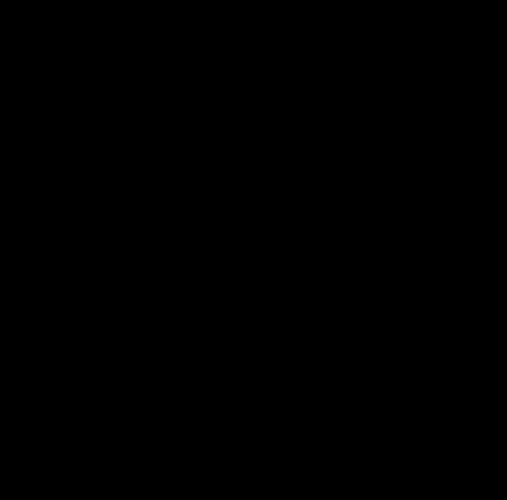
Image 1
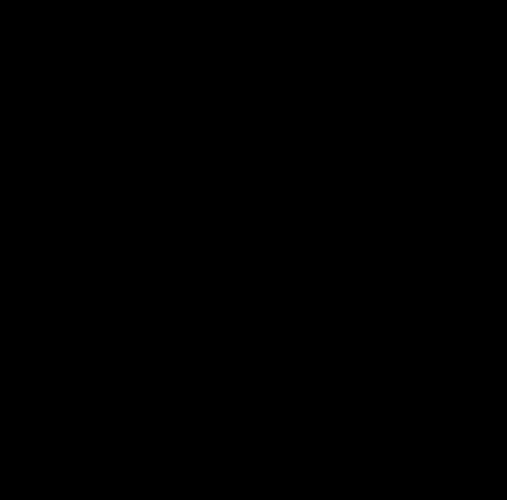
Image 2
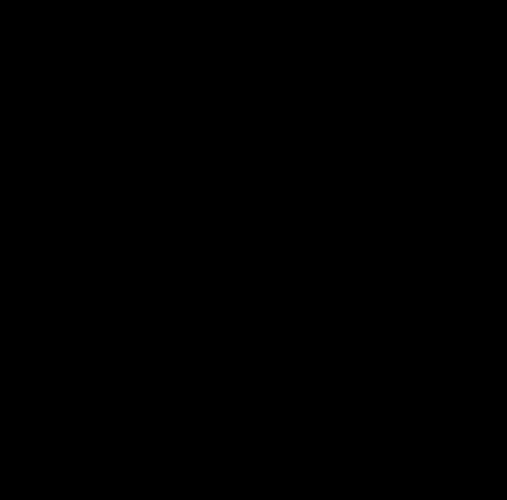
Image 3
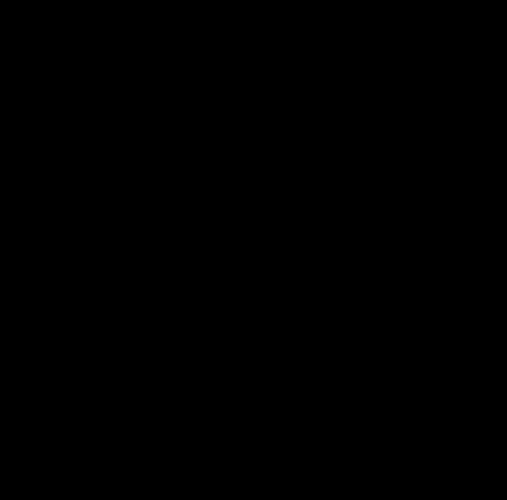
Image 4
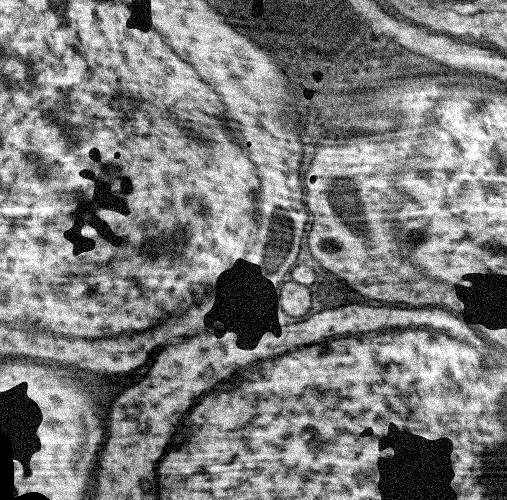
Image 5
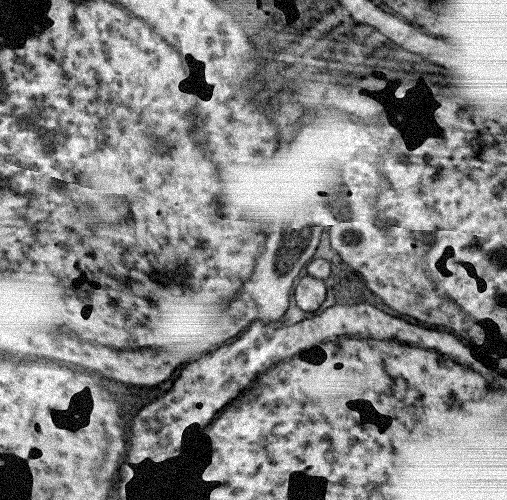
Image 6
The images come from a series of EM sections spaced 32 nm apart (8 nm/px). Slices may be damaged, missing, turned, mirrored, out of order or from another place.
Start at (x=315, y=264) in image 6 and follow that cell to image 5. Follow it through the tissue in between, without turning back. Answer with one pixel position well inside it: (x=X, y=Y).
(x=304, y=275)

